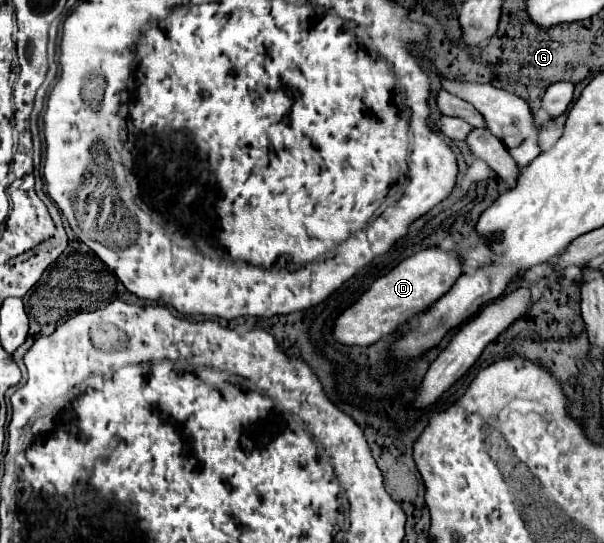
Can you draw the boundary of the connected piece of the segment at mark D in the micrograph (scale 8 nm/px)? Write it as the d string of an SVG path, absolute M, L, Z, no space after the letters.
M437 247L423 249L395 265L387 275L375 279L353 305L337 315L331 333L341 345L371 345L435 303L447 289L451 289L459 275L461 263L455 253L445 253Z

